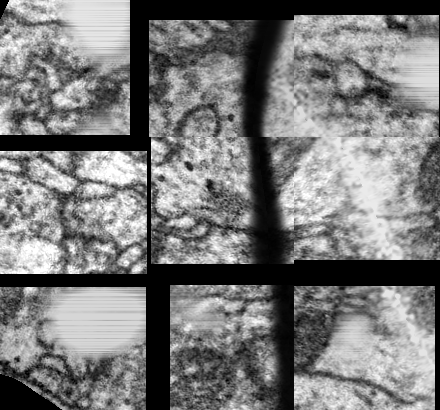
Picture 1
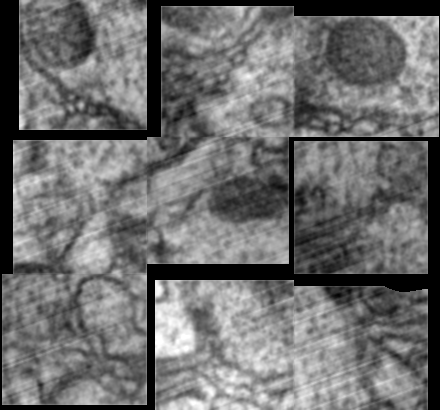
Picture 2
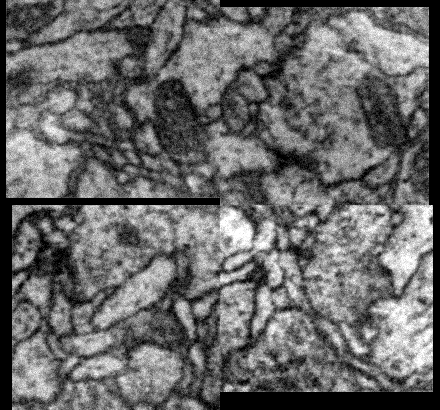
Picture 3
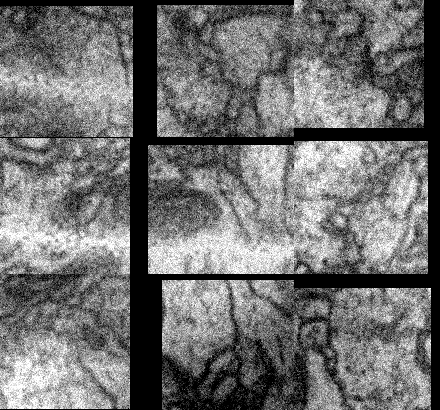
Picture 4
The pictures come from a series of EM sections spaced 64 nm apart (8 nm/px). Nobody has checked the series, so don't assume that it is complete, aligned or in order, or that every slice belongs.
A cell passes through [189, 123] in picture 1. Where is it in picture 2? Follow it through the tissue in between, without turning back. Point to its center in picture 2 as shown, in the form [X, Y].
[271, 111]

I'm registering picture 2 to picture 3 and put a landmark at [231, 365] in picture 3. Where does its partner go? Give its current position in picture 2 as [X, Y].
[297, 74]

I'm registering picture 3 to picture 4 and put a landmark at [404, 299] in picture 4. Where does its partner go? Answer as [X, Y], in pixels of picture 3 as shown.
[25, 244]

